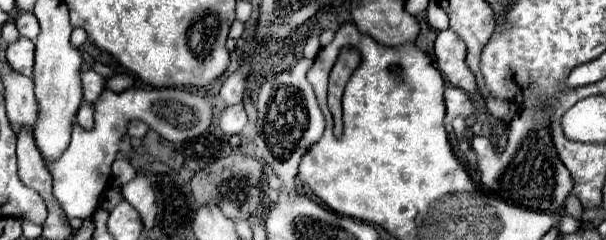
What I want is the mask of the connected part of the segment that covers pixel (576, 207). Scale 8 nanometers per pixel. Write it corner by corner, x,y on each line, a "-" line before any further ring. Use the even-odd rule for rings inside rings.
568,195
568,197
566,197
564,209
566,209
566,213
568,213
568,215
572,215
572,217
576,217
576,219
580,219
580,217
582,217
582,205
580,205
578,197
574,197
574,195

